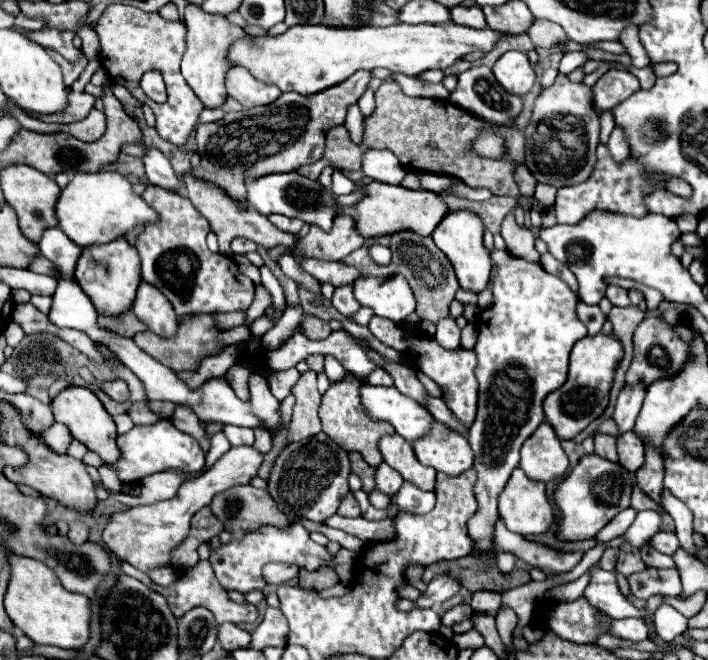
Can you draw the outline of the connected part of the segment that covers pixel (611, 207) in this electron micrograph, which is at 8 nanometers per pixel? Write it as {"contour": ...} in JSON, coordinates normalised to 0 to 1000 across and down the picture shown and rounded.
{"contour":[[[846,218],[843,224],[843,245],[835,261],[835,267],[815,279],[815,282],[798,282],[787,288],[787,303],[784,303],[784,321],[787,321],[787,336],[790,339],[815,339],[823,333],[832,321],[849,318],[849,321],[869,321],[869,324],[883,324],[883,327],[911,327],[911,291],[925,279],[925,273],[914,270],[911,261],[905,261],[905,248],[897,242],[886,239],[883,248],[869,248],[857,221]]]}

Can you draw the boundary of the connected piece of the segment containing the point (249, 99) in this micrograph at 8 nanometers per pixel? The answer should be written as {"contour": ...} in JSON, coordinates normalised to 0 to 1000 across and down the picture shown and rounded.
{"contour":[[[323,106],[321,109],[321,139],[343,158],[343,164],[377,161],[388,155],[397,139],[391,130],[369,127],[355,115],[352,106]]]}

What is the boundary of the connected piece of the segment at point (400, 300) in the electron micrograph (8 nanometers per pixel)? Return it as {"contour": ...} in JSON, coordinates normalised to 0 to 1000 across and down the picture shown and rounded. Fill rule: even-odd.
{"contour":[[[513,418],[499,427],[499,448],[510,464],[518,464],[532,479],[555,488],[569,488],[586,473],[583,442],[569,418],[552,418],[549,424]]]}

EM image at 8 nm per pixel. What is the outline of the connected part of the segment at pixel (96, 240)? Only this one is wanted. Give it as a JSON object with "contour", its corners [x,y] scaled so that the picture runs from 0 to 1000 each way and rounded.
{"contour":[[[145,258],[109,261],[100,276],[86,288],[78,309],[78,327],[81,342],[89,348],[89,355],[114,376],[157,367],[168,358],[177,358],[177,352],[194,339],[216,339],[225,333],[222,321],[185,288],[185,279],[177,267],[171,267],[168,261]]]}

